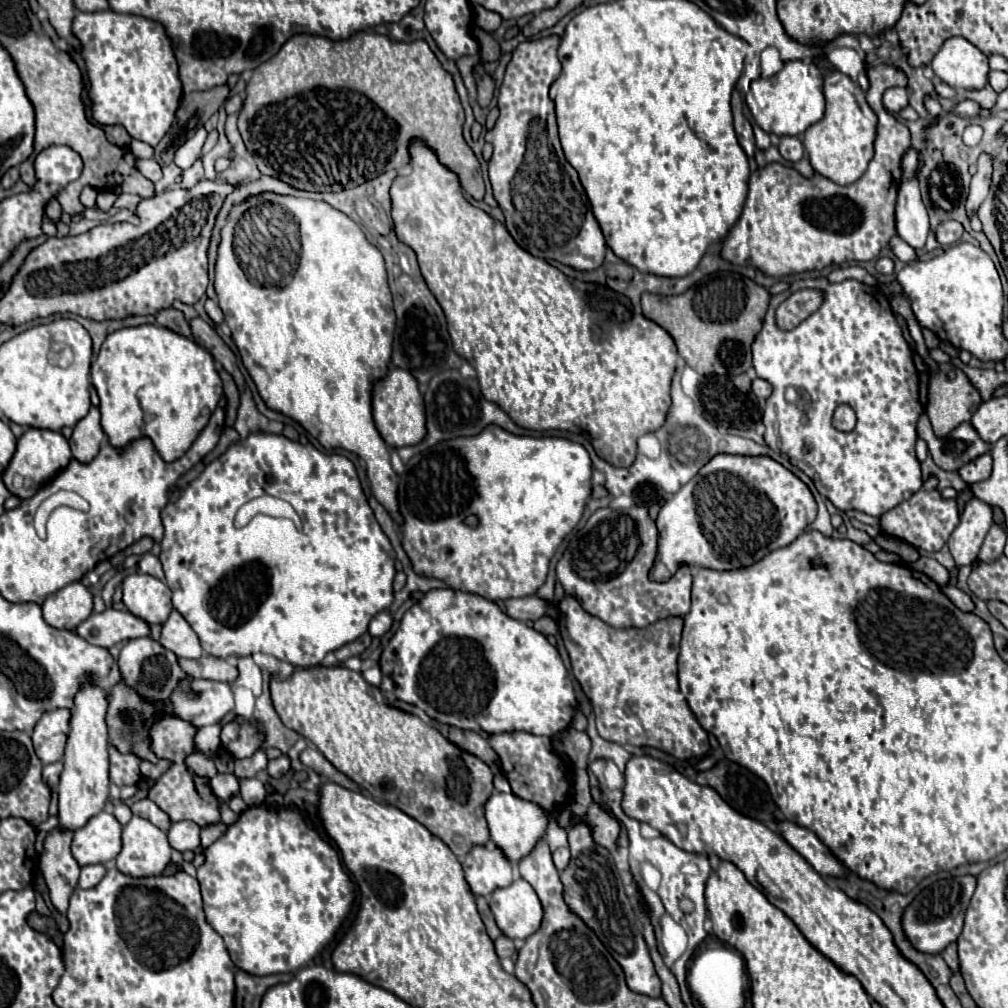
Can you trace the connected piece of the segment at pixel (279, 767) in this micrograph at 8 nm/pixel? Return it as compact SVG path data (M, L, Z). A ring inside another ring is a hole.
M280 756L280 758L268 762L268 774L270 774L272 778L280 778L280 776L284 776L288 770L290 770L290 762L288 762L286 756Z

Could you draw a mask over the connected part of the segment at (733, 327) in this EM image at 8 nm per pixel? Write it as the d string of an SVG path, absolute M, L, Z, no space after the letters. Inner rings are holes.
M728 264L728 270L722 268L718 272L708 274L706 282L696 282L690 290L686 290L684 294L678 294L678 296L658 296L658 294L644 292L642 294L642 312L648 320L662 326L674 338L678 354L698 374L702 374L702 376L708 376L708 374L738 376L742 372L748 372L748 368L752 368L750 344L762 328L762 318L766 314L768 302L770 302L768 290L760 288L754 280L742 276L736 268L732 268Z

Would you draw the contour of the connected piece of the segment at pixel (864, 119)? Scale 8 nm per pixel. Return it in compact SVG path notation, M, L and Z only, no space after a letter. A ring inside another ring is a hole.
M838 70L828 72L824 76L824 96L826 96L826 114L820 122L812 124L804 132L804 148L808 152L814 172L818 172L824 178L830 178L840 186L848 186L866 172L866 166L874 158L878 116L868 106L862 88Z

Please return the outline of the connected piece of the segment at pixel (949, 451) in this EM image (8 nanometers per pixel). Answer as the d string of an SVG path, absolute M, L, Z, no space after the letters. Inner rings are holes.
M926 412L918 418L918 436L928 442L928 450L936 462L946 472L956 472L974 458L990 452L990 444L980 438L970 422L960 424L946 438L936 438Z

